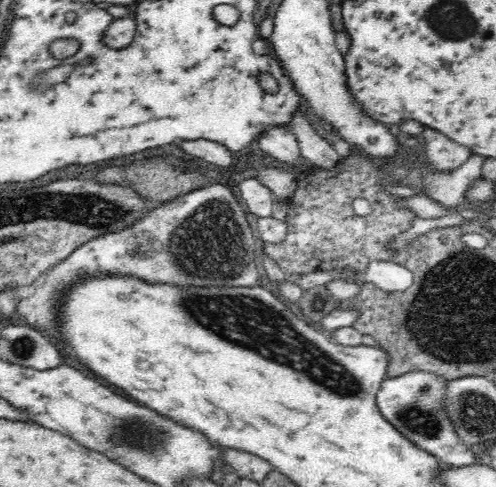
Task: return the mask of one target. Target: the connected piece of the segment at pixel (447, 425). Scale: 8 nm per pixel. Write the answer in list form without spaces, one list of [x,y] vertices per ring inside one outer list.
[[[410,372],[397,378],[382,381],[380,390],[376,392],[376,406],[384,419],[390,422],[396,430],[422,451],[434,455],[444,465],[468,466],[480,461],[474,455],[475,450],[460,443],[446,411],[440,405],[440,398],[444,396],[444,384],[448,380],[437,378],[428,372]]]

